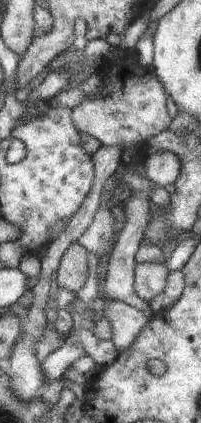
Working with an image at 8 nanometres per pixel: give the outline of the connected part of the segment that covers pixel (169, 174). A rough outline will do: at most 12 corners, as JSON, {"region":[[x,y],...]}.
{"region":[[165,150],[144,155],[143,175],[159,187],[176,183],[181,160]]}

